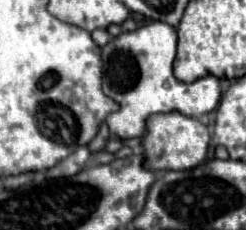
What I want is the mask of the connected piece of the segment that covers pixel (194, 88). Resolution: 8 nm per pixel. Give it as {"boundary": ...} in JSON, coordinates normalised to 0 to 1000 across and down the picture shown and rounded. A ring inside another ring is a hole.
{"boundary":[[[622,91],[549,135],[500,135],[419,204],[419,396],[492,457],[492,474],[451,491],[427,526],[451,587],[476,587],[492,604],[581,596],[598,578],[598,509],[630,491],[728,483],[760,509],[809,509],[882,474],[898,430],[898,378],[882,335],[801,343],[785,361],[736,361],[703,335],[711,196],[720,135],[679,100]]]}

